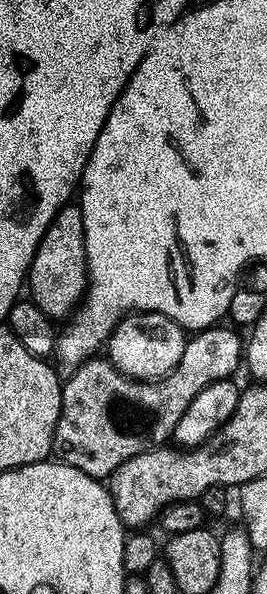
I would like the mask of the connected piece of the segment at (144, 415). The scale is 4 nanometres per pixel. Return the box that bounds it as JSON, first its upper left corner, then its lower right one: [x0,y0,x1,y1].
[52,327,242,479]

